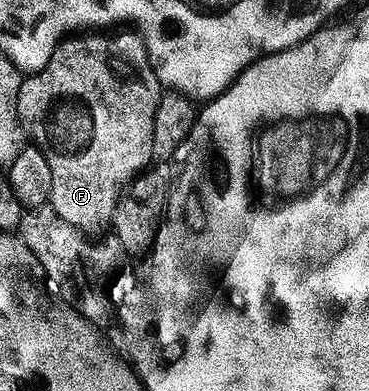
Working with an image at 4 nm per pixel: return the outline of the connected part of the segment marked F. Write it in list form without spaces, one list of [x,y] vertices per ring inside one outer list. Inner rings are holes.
[[[133,28],[118,30],[121,30],[118,34],[109,34],[113,32],[77,32],[72,36],[62,38],[55,48],[55,52],[51,52],[51,60],[47,60],[47,64],[43,64],[43,68],[26,73],[22,77],[19,96],[17,97],[17,115],[21,121],[22,131],[28,137],[29,134],[33,137],[30,138],[32,145],[41,149],[43,156],[47,156],[47,165],[51,167],[51,196],[49,202],[53,210],[59,212],[59,216],[63,216],[63,220],[67,220],[69,224],[75,224],[77,228],[86,232],[101,229],[101,231],[104,231],[112,223],[115,204],[118,196],[121,195],[121,191],[125,188],[125,183],[130,178],[140,174],[154,161],[153,145],[149,133],[155,129],[155,108],[159,108],[163,87],[155,76],[153,65],[149,62],[149,53],[145,47],[145,42],[141,39],[141,35]],[[117,114],[145,114],[145,122],[141,118],[135,119],[134,122],[128,122],[125,118],[117,119]]]

